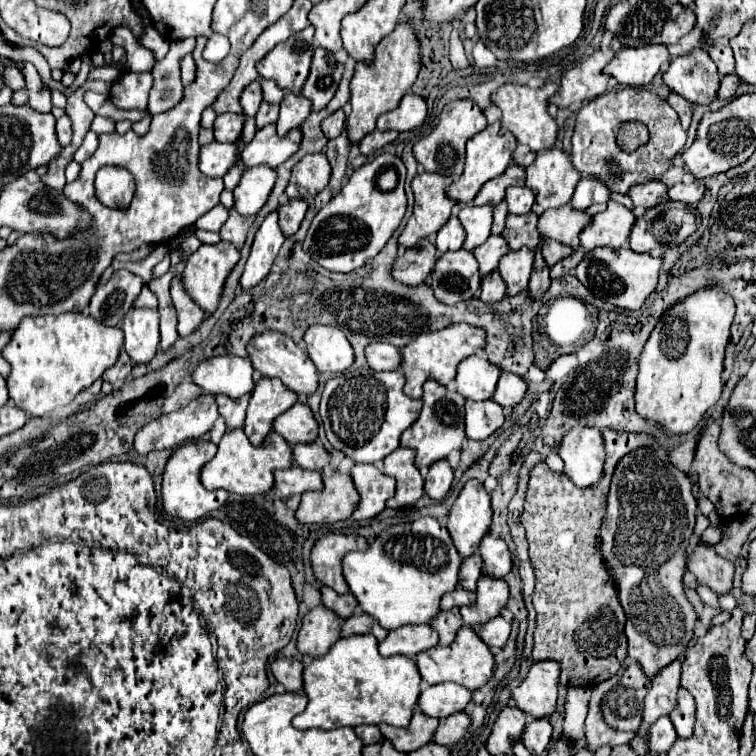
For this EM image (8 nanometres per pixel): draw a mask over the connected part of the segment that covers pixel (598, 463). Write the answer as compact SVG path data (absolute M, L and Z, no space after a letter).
M572 428L562 440L558 456L564 460L564 474L578 488L594 486L604 474L604 440L596 428Z

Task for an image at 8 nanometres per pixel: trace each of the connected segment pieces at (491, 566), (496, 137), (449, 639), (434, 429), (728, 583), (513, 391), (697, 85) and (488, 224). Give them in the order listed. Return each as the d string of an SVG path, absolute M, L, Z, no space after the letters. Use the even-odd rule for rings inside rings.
M486 536L480 544L480 556L484 560L482 574L490 578L504 578L512 570L512 556L504 540Z
M494 122L486 130L482 130L480 134L472 136L466 144L464 172L462 172L460 180L448 188L448 196L458 200L458 202L472 202L474 196L478 194L480 186L484 186L488 180L500 176L506 170L506 166L510 164L514 148L516 148L516 138L510 132L500 134L500 122Z
M454 608L452 612L440 612L432 624L432 628L440 634L440 644L448 646L456 640L458 630L462 628L462 616L460 610Z
M428 380L424 384L424 408L420 412L418 422L414 428L408 428L402 434L400 446L404 448L414 448L416 450L416 468L432 466L438 460L446 460L452 450L460 450L462 442L466 440L464 432L464 398L458 396L456 390L438 384L436 380Z
M698 544L688 560L688 570L696 576L698 584L712 588L718 596L732 590L734 564L716 556L712 546Z
M502 372L500 380L498 380L498 388L494 392L494 402L498 402L502 408L514 408L516 404L522 402L526 390L528 390L528 386L520 376Z
M692 50L690 54L684 54L676 60L670 62L670 68L664 72L664 82L668 84L668 88L676 94L680 94L682 98L686 98L690 104L710 104L716 100L718 90L720 90L720 74L716 64L712 62L712 58L708 56L708 52L704 50Z
M490 204L486 206L466 206L460 210L458 218L466 230L466 250L474 250L480 244L486 242L492 228L492 212L494 208Z

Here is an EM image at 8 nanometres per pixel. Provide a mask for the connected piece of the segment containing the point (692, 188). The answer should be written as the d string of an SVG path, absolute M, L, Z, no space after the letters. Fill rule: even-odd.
M696 180L692 184L676 184L676 186L672 186L668 196L670 196L670 200L678 200L678 202L684 202L688 206L696 206L702 200L704 192L706 192L704 182Z

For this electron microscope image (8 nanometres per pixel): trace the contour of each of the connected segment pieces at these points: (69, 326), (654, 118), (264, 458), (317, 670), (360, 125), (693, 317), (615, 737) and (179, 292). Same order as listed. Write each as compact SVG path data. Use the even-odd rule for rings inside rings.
M86 312L24 318L2 350L2 356L12 366L8 376L10 398L30 416L44 416L70 404L80 390L92 386L118 360L122 348L122 328L106 326Z
M628 86L616 92L606 92L580 108L572 136L570 158L574 168L584 178L596 178L610 192L628 196L632 186L658 180L670 168L670 160L684 150L684 144L686 130L680 126L680 118L670 104L654 92ZM626 122L640 122L650 130L648 142L634 152L624 152L616 142L616 132Z
M244 430L226 432L218 444L218 452L206 468L202 468L202 484L206 490L228 490L242 496L260 496L272 490L274 486L274 472L290 468L294 462L292 448L280 434L272 432L266 436L262 446L252 446L244 434Z
M374 636L340 638L326 656L314 658L312 664L304 668L308 706L292 720L292 726L298 730L334 730L360 724L390 724L406 728L420 696L420 682L422 678L416 662L408 656L382 658Z
M400 24L382 44L378 44L378 52L372 66L356 64L354 76L350 80L350 114L346 118L346 132L352 146L358 146L360 140L376 128L378 116L398 108L402 96L410 90L420 70L420 54L418 40L410 24Z
M706 288L674 304L662 316L640 356L634 394L640 418L660 424L668 434L688 434L698 426L722 392L724 348L734 310L734 300L728 294L720 288Z
M590 702L590 712L588 712L588 718L586 718L586 750L590 750L594 754L600 746L628 744L636 736L638 736L636 732L614 732L612 728L608 728L604 724L602 712L598 708L594 708L592 702Z
M180 278L172 282L170 294L172 294L174 306L176 306L176 312L178 312L178 334L182 338L186 338L194 330L200 328L200 324L206 320L206 314L190 298L186 298L186 292L184 292L184 288L180 284Z

